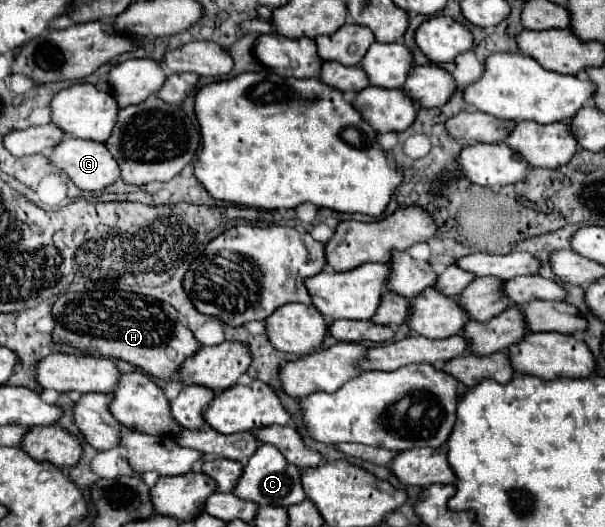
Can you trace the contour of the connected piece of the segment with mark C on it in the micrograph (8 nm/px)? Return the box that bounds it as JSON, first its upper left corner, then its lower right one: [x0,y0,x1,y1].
[233,443,307,507]

